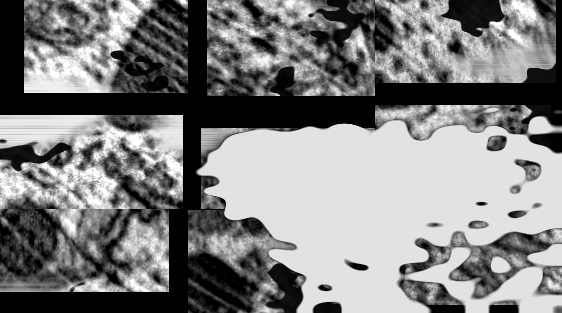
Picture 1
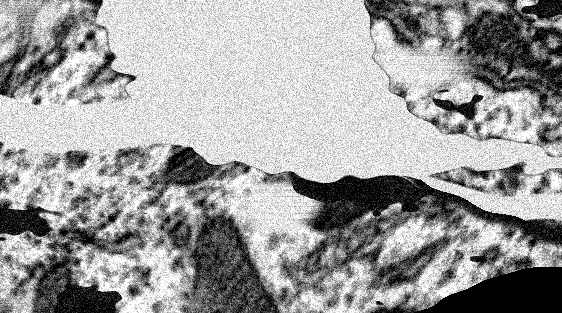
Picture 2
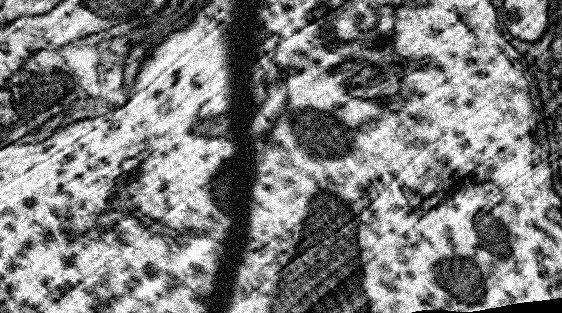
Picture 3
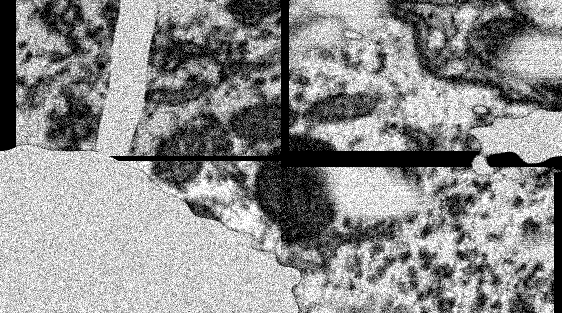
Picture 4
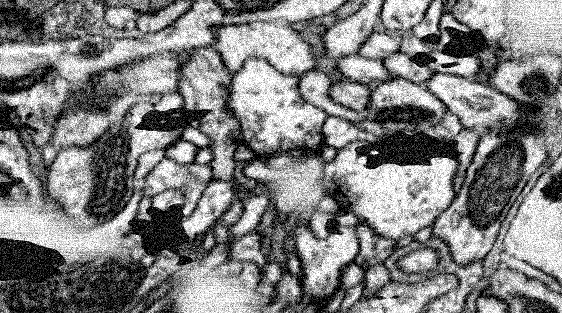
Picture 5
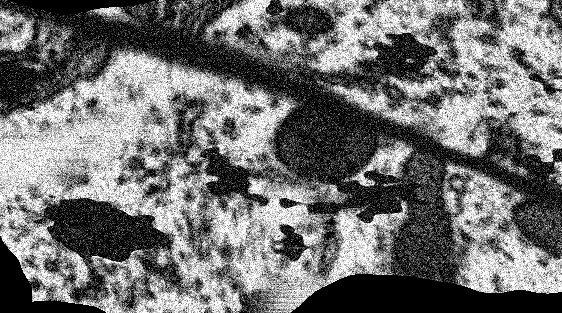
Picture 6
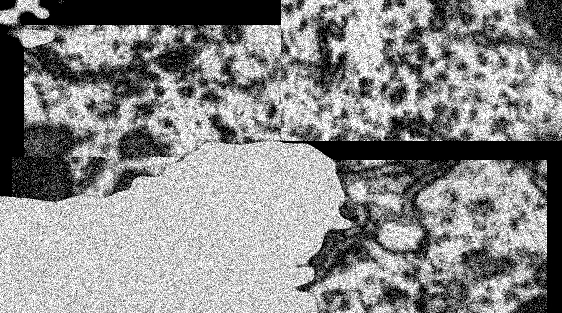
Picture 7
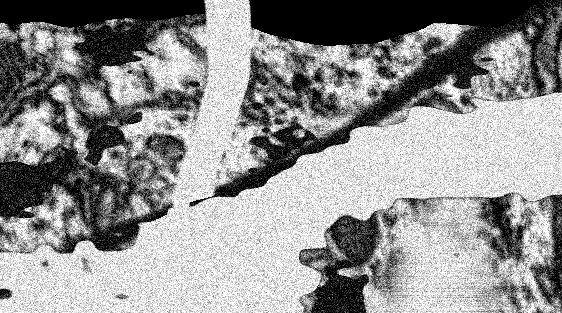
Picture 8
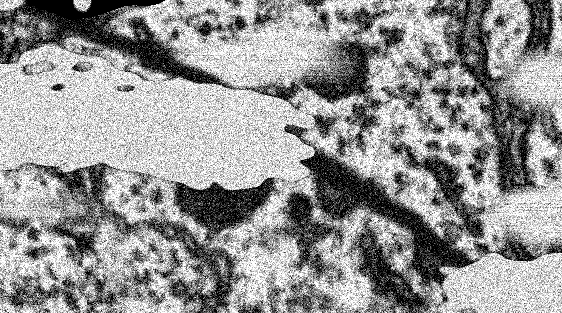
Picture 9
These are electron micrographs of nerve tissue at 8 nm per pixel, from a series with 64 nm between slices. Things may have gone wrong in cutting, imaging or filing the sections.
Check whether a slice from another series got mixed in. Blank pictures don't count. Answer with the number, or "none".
5

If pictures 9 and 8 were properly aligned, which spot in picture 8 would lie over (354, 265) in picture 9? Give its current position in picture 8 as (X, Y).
(373, 299)

